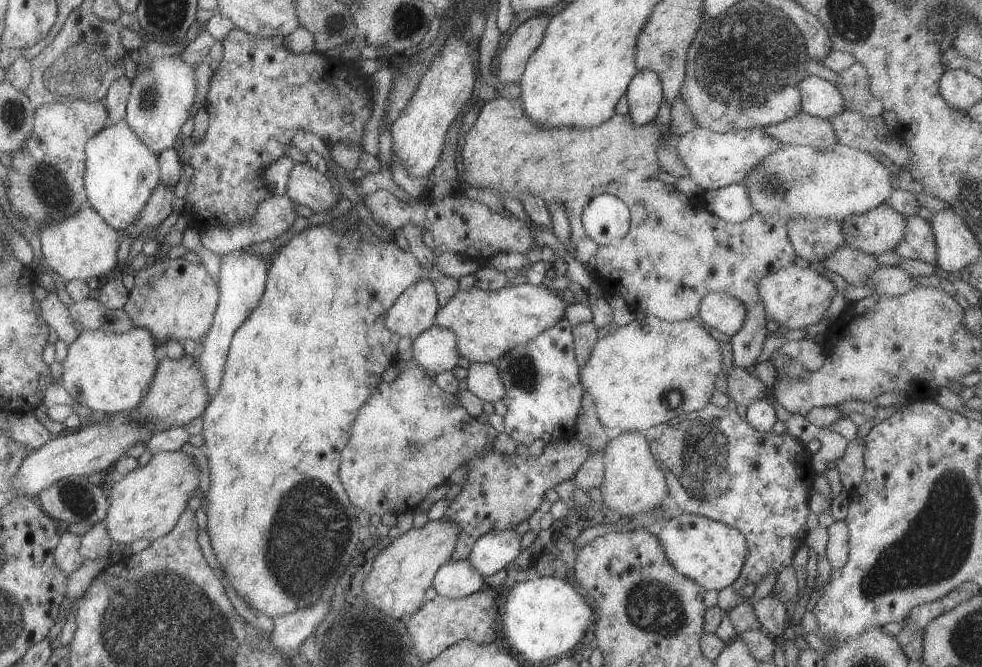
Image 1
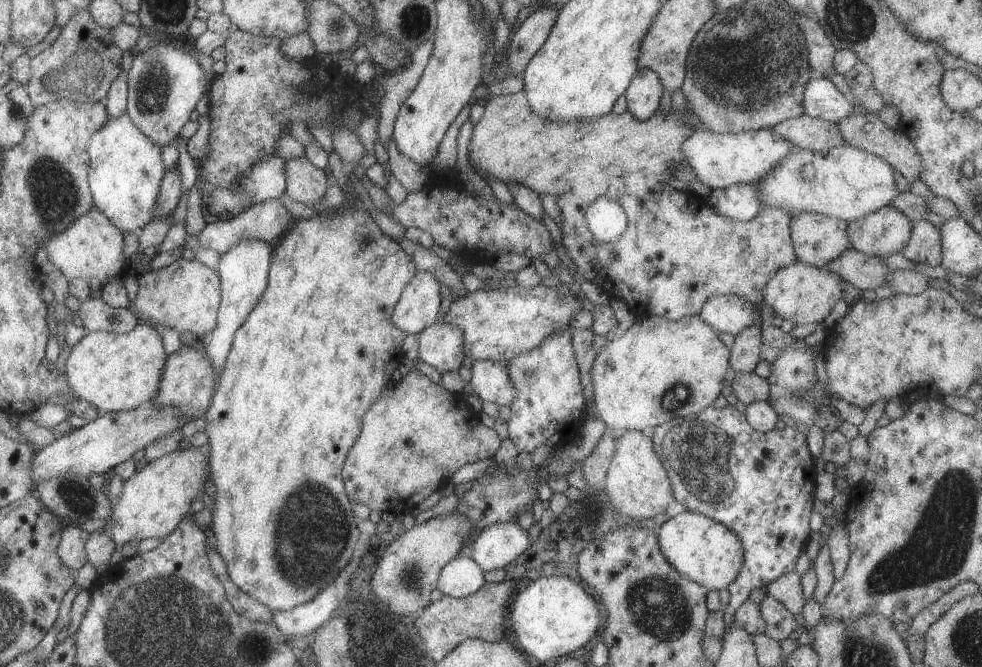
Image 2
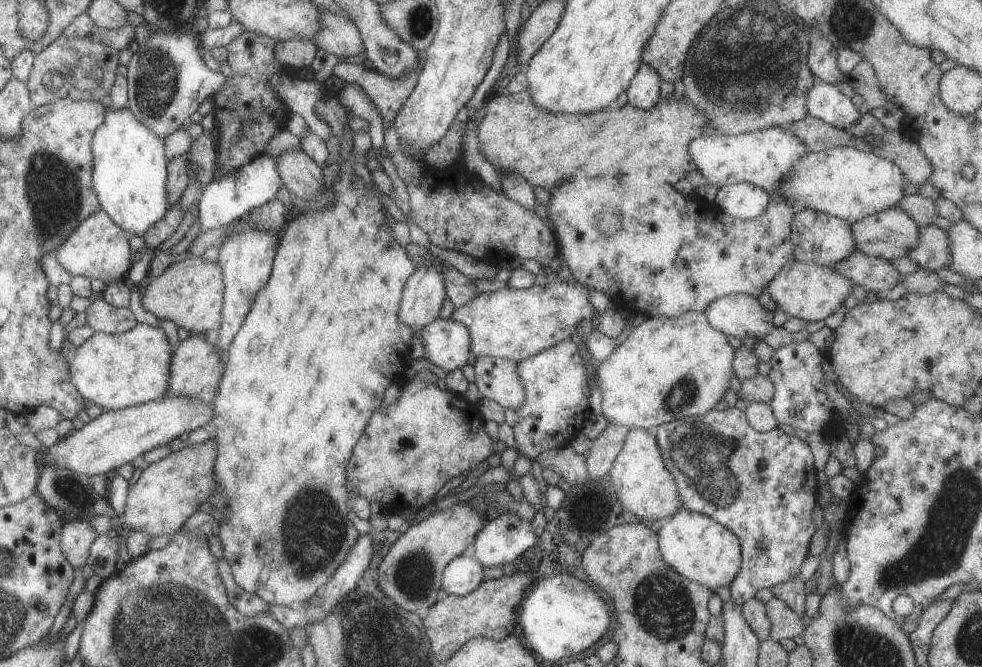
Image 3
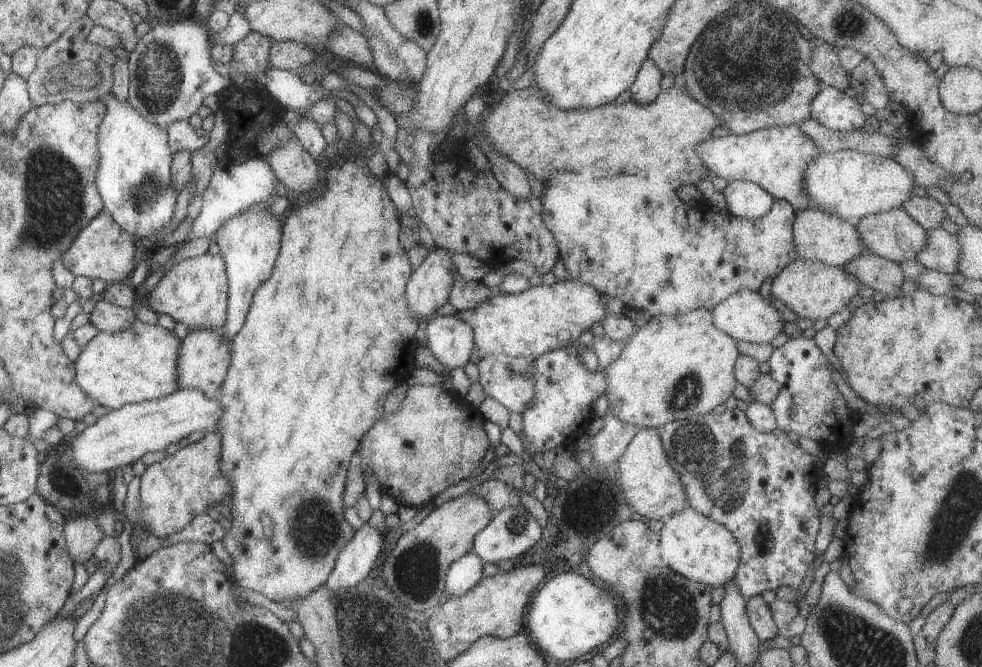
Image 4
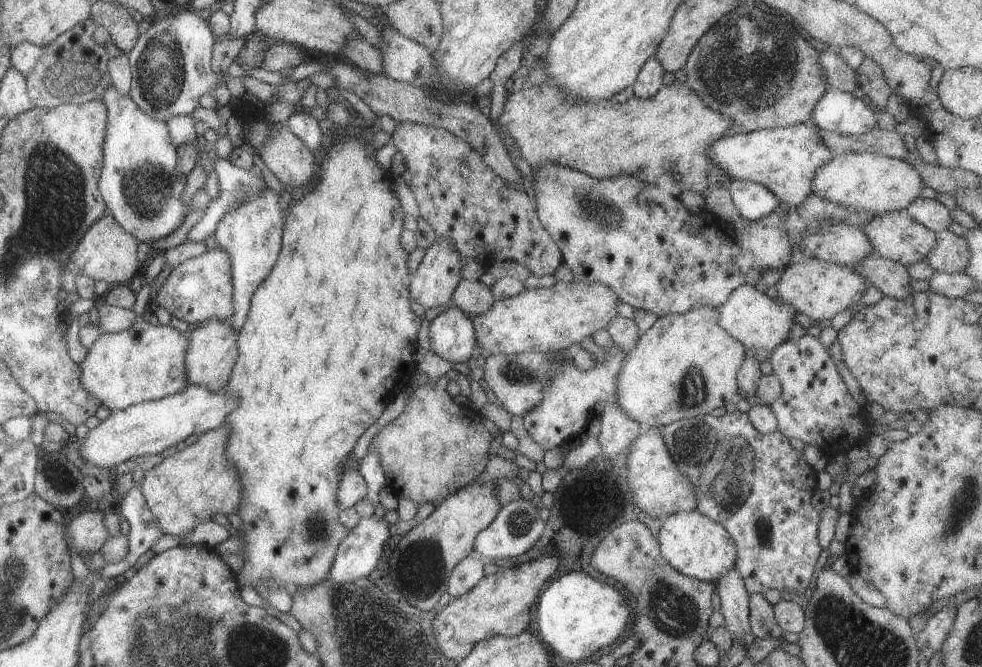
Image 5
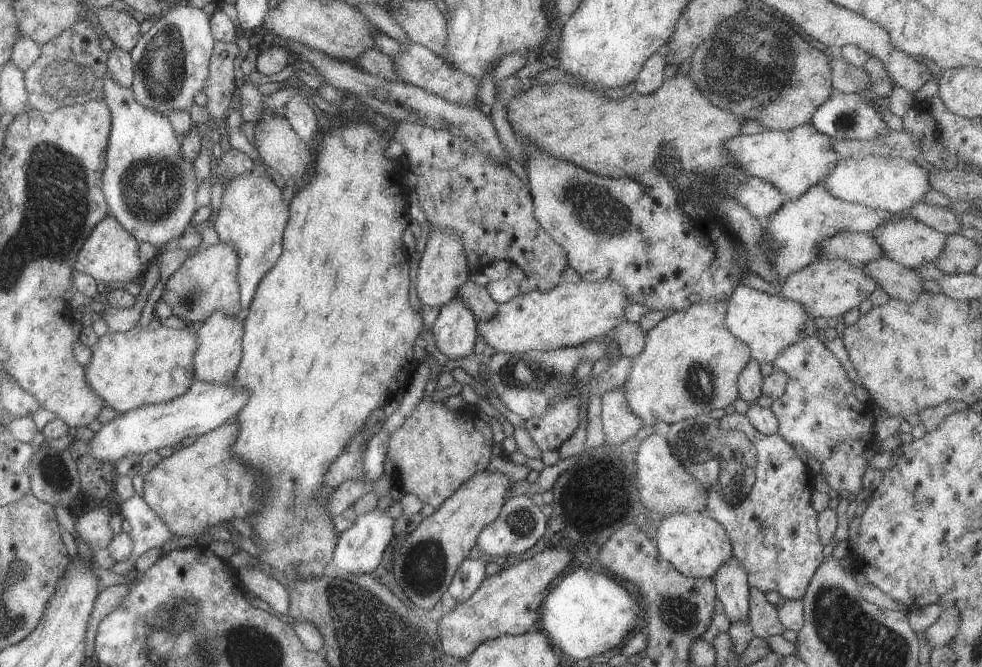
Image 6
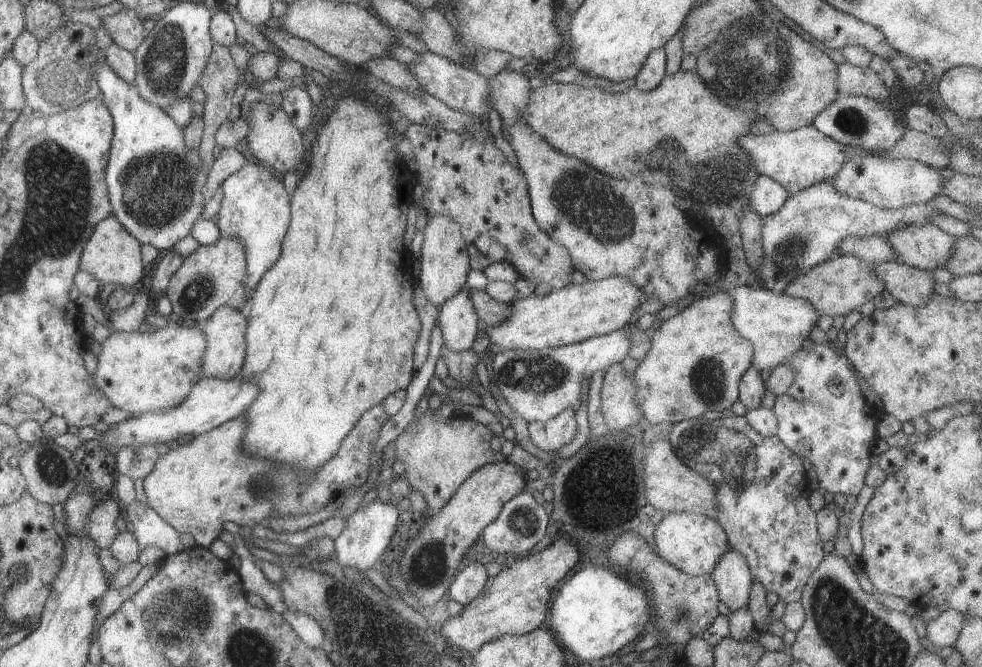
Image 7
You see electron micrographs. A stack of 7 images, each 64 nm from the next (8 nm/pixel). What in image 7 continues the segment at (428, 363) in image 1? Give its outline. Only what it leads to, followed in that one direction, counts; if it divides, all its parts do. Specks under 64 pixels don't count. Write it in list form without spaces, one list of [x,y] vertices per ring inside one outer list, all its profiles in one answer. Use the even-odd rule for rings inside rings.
[[[467,286],[457,296],[450,298],[442,306],[442,310],[440,310],[439,317],[437,318],[440,321],[438,326],[442,331],[442,337],[444,337],[443,347],[454,353],[471,350],[478,335],[480,321],[469,294],[470,289]]]

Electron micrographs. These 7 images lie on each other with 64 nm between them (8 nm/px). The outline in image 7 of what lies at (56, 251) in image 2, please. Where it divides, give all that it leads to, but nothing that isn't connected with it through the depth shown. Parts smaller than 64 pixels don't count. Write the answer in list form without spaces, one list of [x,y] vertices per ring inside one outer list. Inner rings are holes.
[[[115,215],[102,220],[85,243],[79,271],[92,274],[106,288],[113,286],[135,286],[143,277],[144,264],[141,260],[141,243],[137,242],[116,219]]]

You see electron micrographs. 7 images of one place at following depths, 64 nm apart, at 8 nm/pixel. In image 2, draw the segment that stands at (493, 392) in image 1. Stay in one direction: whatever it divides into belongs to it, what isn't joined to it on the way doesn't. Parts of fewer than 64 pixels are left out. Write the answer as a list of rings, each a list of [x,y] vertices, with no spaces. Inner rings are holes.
[[[475,360],[471,368],[472,390],[483,402],[510,406],[516,397],[507,370],[507,362]]]

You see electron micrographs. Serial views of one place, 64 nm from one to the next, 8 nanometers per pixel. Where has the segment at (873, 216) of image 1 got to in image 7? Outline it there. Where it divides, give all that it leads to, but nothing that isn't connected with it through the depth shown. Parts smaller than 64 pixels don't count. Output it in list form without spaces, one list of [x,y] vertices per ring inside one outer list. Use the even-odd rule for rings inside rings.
[[[931,223],[905,225],[884,234],[884,238],[895,251],[897,261],[926,271],[945,267],[957,240]]]

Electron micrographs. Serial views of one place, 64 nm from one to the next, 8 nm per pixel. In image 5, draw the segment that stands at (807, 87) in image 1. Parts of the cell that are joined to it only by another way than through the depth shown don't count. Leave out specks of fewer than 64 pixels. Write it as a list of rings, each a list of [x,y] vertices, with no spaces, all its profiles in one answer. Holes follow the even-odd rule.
[[[827,86],[826,93],[820,98],[817,106],[812,112],[812,123],[824,131],[840,135],[862,135],[878,128],[877,117],[874,115],[873,107],[868,108],[865,98],[855,98],[851,93],[840,91],[838,88]]]

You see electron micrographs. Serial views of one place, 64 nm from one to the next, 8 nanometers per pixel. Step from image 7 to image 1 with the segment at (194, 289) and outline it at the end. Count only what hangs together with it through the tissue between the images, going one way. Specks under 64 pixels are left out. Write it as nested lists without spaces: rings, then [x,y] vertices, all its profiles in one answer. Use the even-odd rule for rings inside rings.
[[[191,256],[175,260],[158,259],[148,268],[133,275],[136,283],[129,293],[123,312],[126,312],[134,327],[147,329],[160,348],[170,339],[176,339],[182,344],[184,340],[196,341],[205,337],[214,321],[219,302],[219,289],[204,265]]]

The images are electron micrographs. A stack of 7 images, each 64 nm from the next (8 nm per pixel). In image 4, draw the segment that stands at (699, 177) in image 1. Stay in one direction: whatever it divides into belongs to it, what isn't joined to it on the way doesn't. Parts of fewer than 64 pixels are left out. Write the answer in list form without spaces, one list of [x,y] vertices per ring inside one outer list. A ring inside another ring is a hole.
[[[798,125],[770,127],[738,135],[730,133],[720,138],[712,137],[696,146],[696,152],[704,166],[712,172],[713,179],[750,181],[767,190],[775,199],[786,200],[795,211],[815,208],[804,190],[804,172],[812,160],[824,152],[810,140]]]

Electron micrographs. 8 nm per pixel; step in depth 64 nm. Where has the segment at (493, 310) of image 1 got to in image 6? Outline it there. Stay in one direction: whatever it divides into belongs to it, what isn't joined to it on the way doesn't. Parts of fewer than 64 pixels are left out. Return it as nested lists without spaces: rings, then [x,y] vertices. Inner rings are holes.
[[[607,279],[594,283],[564,282],[548,292],[535,289],[521,293],[506,303],[500,303],[497,314],[491,320],[477,320],[477,334],[497,353],[519,354],[527,351],[552,351],[565,347],[578,347],[594,338],[610,335],[610,332],[626,319],[624,309],[632,303],[627,300],[624,292],[619,283]]]

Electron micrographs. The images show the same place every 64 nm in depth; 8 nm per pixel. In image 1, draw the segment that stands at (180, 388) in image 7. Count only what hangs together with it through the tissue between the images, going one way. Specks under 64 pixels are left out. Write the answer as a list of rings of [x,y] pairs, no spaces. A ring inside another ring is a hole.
[[[134,327],[123,334],[83,329],[76,341],[68,346],[68,355],[62,362],[62,376],[59,382],[80,405],[87,406],[102,416],[124,411],[130,413],[139,406],[149,388],[161,355],[161,348],[147,329]]]

